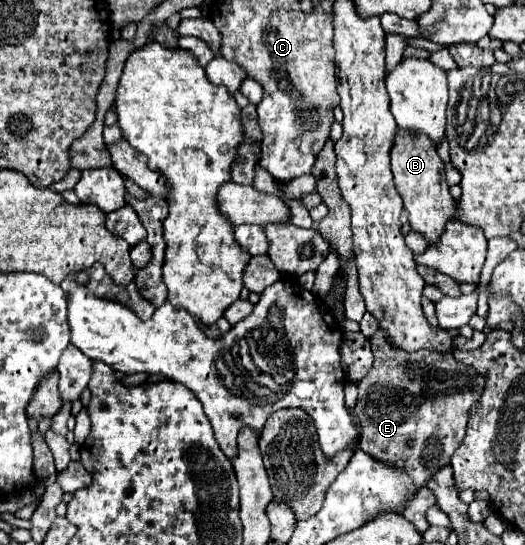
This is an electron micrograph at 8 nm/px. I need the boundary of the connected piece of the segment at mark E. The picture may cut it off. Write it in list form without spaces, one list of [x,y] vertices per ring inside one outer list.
[[[378,329],[372,335],[374,365],[358,383],[356,415],[362,423],[360,449],[380,461],[406,465],[414,477],[416,489],[444,465],[450,463],[452,453],[464,439],[470,409],[484,389],[484,377],[452,355],[452,351],[404,351],[390,343]]]

